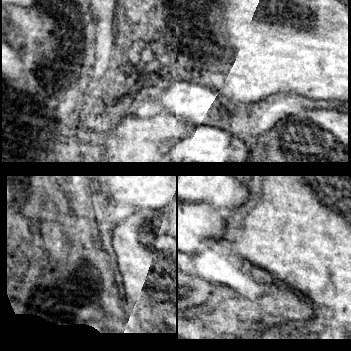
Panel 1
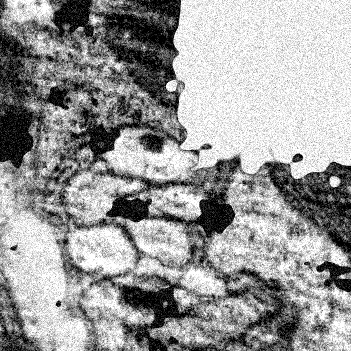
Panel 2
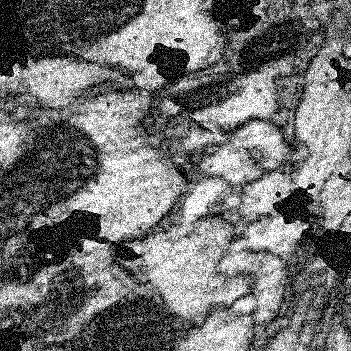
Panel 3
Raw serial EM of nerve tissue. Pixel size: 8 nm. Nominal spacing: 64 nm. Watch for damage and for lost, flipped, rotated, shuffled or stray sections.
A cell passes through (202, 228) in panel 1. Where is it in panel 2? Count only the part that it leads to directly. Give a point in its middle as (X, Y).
(169, 241)

